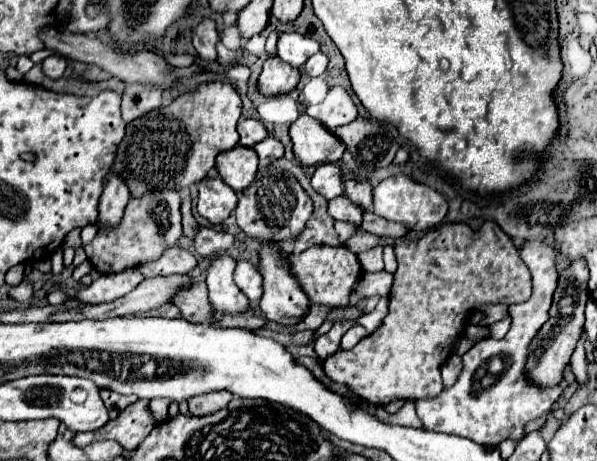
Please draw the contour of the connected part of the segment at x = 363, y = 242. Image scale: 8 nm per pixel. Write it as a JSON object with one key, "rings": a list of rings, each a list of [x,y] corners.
{"rings":[[[357,227],[355,233],[353,233],[353,237],[347,239],[345,247],[347,247],[349,251],[363,253],[363,251],[369,251],[369,249],[373,249],[375,245],[379,245],[379,241],[381,241],[381,237],[375,237],[375,235],[371,235],[371,233],[363,231],[361,227]]]}

